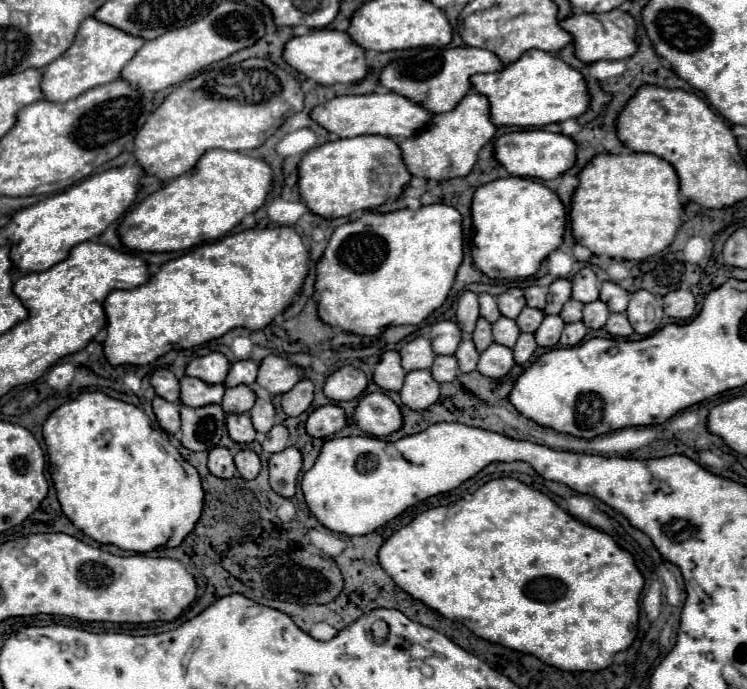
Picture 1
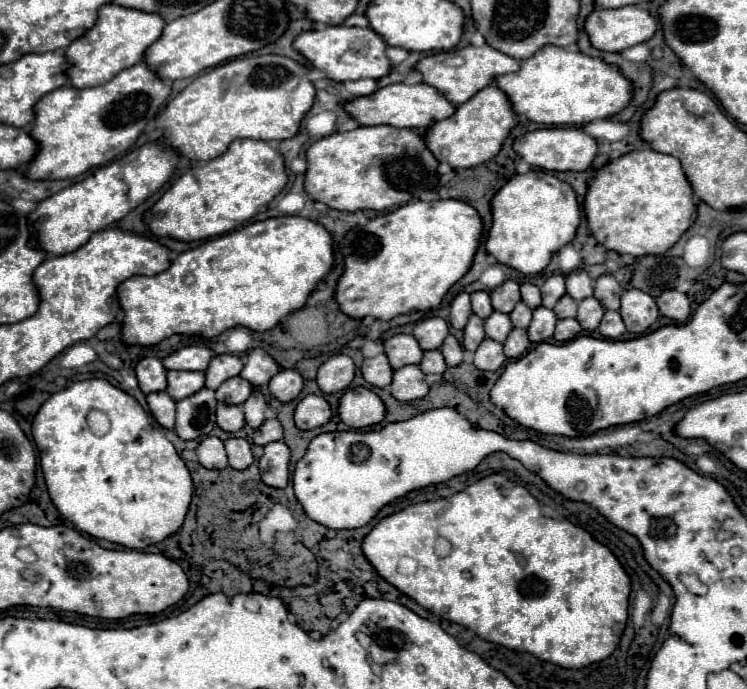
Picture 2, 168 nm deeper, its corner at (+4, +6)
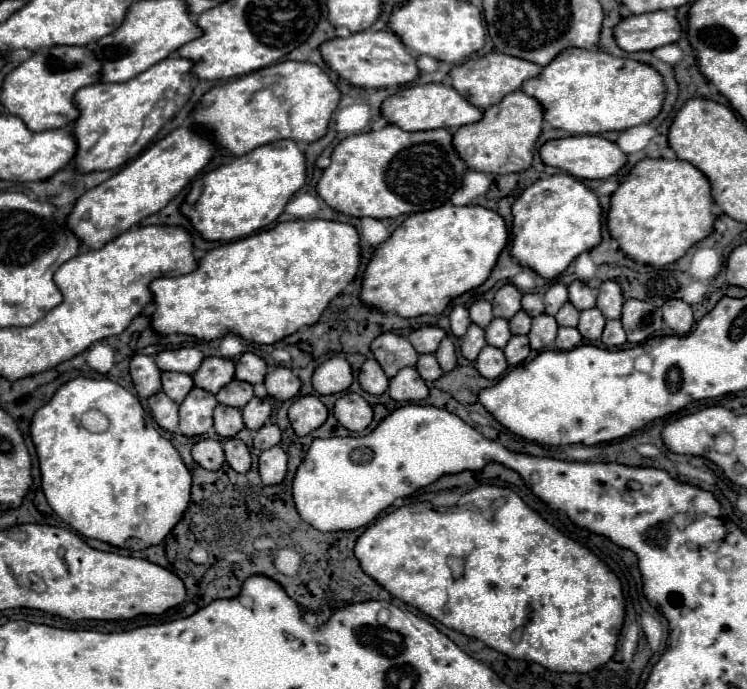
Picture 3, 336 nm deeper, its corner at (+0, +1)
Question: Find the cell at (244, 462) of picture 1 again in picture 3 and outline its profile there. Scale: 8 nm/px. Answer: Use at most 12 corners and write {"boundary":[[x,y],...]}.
{"boundary":[[227,439],[225,459],[237,473],[247,473],[251,455],[241,439]]}

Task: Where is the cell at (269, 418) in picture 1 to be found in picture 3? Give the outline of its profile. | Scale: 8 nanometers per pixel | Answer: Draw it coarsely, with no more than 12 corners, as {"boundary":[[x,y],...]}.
{"boundary":[[253,397],[243,407],[247,429],[261,429],[271,417],[269,399]]}

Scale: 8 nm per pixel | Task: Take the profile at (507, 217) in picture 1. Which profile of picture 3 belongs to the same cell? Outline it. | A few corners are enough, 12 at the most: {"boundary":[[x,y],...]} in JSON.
{"boundary":[[537,179],[511,207],[511,257],[555,279],[601,241],[597,195]]}

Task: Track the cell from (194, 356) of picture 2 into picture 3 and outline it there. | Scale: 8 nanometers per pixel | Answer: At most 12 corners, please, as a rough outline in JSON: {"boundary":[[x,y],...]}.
{"boundary":[[195,347],[161,351],[161,371],[193,375],[205,355]]}

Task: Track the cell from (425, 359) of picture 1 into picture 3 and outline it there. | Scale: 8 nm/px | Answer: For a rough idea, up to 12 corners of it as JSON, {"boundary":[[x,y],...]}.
{"boundary":[[397,333],[379,335],[371,351],[387,377],[413,367],[419,353]]}

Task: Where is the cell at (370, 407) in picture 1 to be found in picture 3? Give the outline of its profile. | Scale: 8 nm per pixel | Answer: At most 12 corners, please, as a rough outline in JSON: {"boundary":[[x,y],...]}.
{"boundary":[[359,393],[339,397],[333,415],[349,431],[365,431],[373,409]]}

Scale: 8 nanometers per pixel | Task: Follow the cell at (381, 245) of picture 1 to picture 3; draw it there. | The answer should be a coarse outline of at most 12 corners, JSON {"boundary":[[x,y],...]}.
{"boundary":[[479,205],[409,215],[373,249],[361,303],[439,315],[507,245]]}

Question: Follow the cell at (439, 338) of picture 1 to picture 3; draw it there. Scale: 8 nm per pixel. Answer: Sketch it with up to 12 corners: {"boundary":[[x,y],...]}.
{"boundary":[[419,327],[409,335],[417,353],[435,353],[445,331]]}

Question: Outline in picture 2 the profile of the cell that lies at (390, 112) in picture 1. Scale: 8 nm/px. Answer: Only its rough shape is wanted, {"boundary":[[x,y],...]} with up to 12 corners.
{"boundary":[[391,84],[347,102],[363,126],[427,132],[455,114],[435,86]]}

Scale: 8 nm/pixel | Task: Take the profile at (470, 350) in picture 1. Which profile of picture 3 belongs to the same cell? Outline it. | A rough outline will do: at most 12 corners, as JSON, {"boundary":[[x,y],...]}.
{"boundary":[[441,341],[435,357],[443,371],[457,367],[455,345]]}

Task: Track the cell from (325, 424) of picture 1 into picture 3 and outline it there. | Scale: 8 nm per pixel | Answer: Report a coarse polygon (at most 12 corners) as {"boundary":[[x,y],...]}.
{"boundary":[[315,395],[299,397],[289,409],[297,435],[327,421],[327,407]]}

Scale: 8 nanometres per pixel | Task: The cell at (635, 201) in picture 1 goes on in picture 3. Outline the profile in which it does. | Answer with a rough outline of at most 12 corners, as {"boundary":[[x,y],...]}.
{"boundary":[[641,159],[611,195],[629,259],[669,265],[713,231],[709,181]]}

